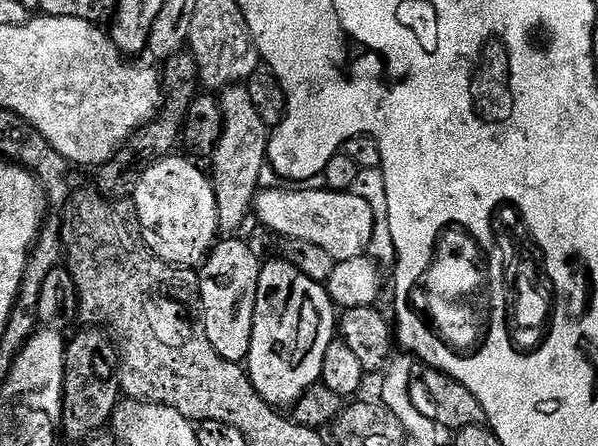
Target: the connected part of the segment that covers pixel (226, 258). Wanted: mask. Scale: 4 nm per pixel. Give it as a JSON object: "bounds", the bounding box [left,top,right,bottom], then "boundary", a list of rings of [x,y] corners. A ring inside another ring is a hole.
{"bounds":[198,239,261,363],"boundary":[[[235,239],[223,240],[220,240],[212,248],[198,270],[199,304],[205,323],[205,331],[209,335],[209,343],[215,348],[217,355],[221,355],[226,361],[243,363],[246,362],[249,355],[251,336],[253,335],[253,315],[257,303],[257,283],[259,282],[261,260],[259,261],[258,255],[245,242],[231,241]]]}

